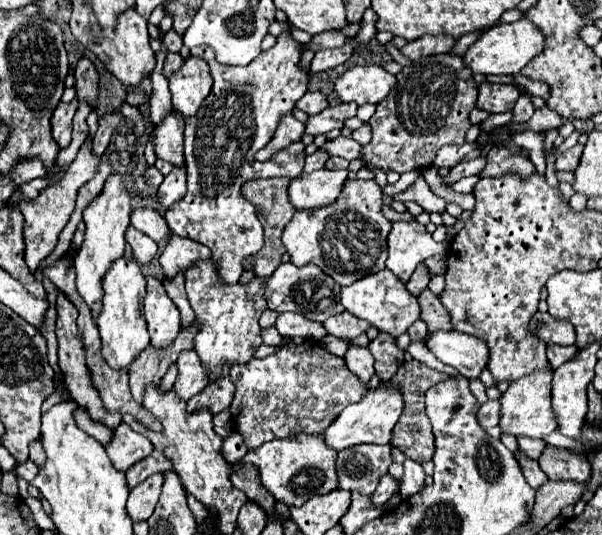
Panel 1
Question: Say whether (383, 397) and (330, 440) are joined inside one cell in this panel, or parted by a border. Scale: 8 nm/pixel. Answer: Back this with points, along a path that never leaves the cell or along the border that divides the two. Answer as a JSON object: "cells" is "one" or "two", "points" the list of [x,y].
{"cells":"one","points":[[373,406],[351,431]]}

